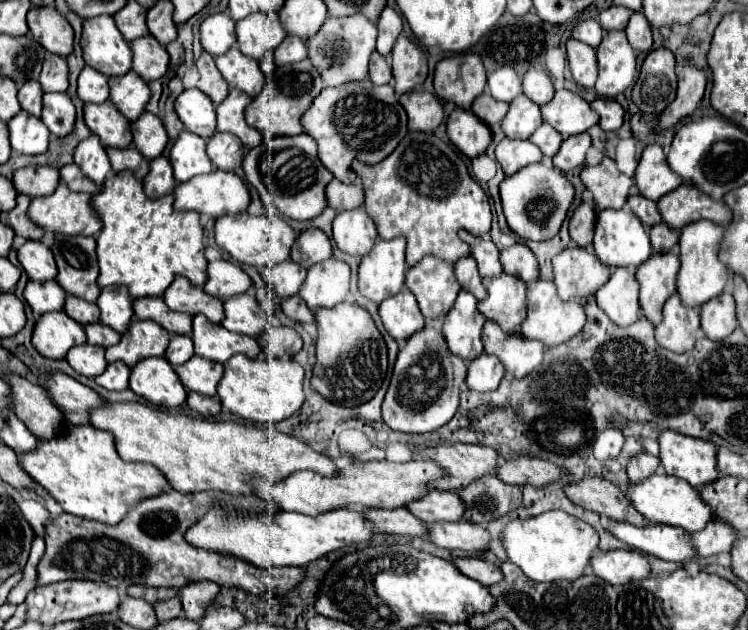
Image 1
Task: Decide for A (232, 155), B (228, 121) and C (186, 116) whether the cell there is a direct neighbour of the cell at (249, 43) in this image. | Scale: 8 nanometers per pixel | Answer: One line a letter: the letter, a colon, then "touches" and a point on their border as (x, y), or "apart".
A: apart
B: apart
C: apart

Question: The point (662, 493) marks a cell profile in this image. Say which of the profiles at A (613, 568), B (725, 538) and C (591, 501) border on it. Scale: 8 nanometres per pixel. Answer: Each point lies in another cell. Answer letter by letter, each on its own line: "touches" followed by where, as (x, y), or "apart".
A: apart
B: touches (700, 529)
C: touches (634, 507)

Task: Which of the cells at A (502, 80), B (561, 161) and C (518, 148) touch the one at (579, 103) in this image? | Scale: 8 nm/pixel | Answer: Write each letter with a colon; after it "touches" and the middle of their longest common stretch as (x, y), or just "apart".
A: apart
B: touches (575, 134)
C: apart

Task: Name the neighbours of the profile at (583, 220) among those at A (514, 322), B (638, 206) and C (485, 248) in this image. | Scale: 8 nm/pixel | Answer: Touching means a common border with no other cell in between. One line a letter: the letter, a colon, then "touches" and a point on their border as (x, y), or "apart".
A: apart
B: apart
C: apart

